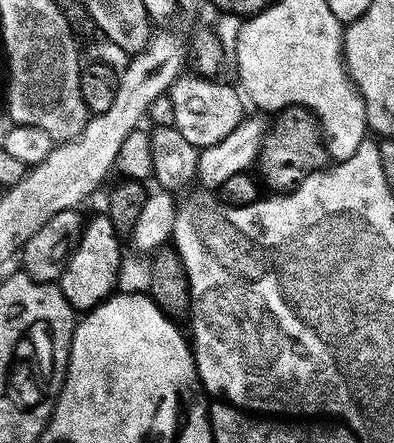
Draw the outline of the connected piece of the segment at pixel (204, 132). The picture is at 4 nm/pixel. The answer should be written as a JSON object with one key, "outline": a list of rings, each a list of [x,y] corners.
{"outline":[[[181,74],[172,84],[170,95],[174,108],[174,127],[180,131],[182,138],[186,138],[186,142],[190,142],[195,148],[201,150],[206,147],[214,146],[216,142],[222,141],[240,122],[246,117],[244,104],[246,100],[243,95],[235,87],[231,88],[228,84],[219,84],[219,79],[209,78],[199,74]]]}

